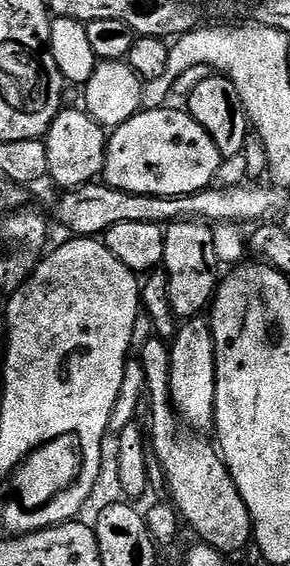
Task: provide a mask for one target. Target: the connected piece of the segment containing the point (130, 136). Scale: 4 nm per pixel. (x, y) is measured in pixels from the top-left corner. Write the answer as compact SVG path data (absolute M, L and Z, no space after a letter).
M166 105L150 111L138 111L123 125L112 128L111 138L105 149L105 170L103 182L107 187L114 187L132 195L154 195L168 199L180 199L182 195L197 195L214 182L217 170L223 164L221 150L215 141L195 121L188 110L176 111L172 105Z

